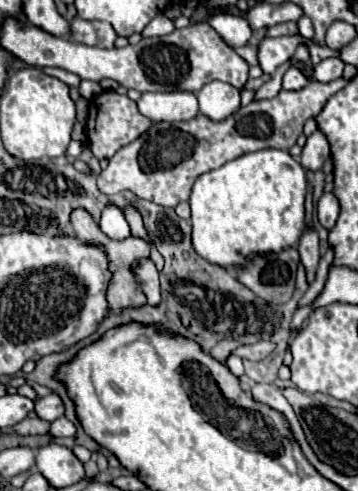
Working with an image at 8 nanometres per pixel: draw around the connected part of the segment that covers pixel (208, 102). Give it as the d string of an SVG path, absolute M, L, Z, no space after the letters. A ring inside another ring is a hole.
M220 80L206 84L202 90L196 92L196 98L200 114L210 118L212 122L220 122L240 108L240 92Z

